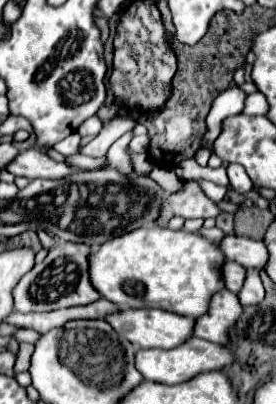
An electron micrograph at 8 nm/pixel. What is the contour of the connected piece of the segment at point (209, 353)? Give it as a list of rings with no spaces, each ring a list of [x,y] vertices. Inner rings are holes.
[[[194,335],[190,339],[186,339],[186,343],[174,347],[174,349],[138,349],[136,351],[136,367],[142,373],[142,377],[146,381],[166,383],[166,385],[190,381],[194,375],[204,373],[204,371],[220,371],[222,367],[230,365],[232,361],[234,361],[234,357],[230,355],[230,351],[226,347],[198,339]]]

